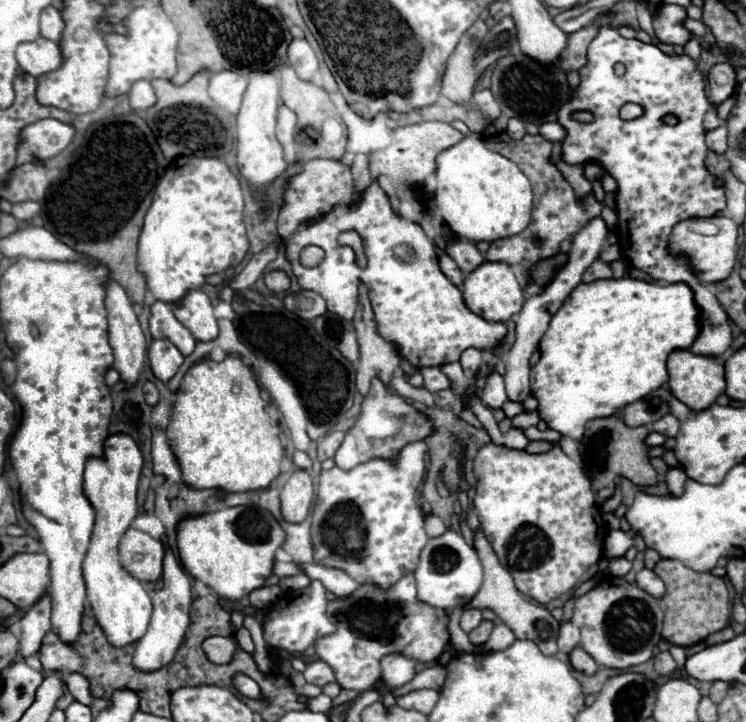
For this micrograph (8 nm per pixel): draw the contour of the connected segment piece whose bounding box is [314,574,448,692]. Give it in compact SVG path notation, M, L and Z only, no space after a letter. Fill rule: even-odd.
M406 574L390 590L378 586L360 586L352 596L336 598L328 604L328 616L336 632L320 638L314 648L322 662L330 664L342 688L368 690L380 680L380 658L386 654L404 654L420 662L436 660L448 644L448 614L416 598L414 576Z

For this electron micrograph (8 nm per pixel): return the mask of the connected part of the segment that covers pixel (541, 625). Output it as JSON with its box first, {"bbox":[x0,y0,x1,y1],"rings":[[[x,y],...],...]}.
{"bbox":[464,528,560,654],"rings":[[[478,528],[474,532],[474,548],[478,552],[478,558],[484,566],[484,584],[480,588],[480,592],[464,606],[466,610],[468,608],[490,608],[512,632],[516,638],[526,638],[526,640],[532,640],[544,654],[556,654],[556,638],[558,638],[558,628],[560,628],[560,622],[556,622],[552,618],[552,614],[544,608],[544,606],[536,606],[530,598],[522,596],[516,586],[514,586],[514,580],[510,576],[510,572],[500,564],[496,552],[492,550],[490,542],[486,540],[484,532]]]}

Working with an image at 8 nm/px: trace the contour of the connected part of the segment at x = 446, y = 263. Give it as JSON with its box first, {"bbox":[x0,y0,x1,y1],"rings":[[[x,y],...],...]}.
{"bbox":[440,254,464,288],"rings":[[[448,254],[440,256],[440,270],[444,272],[444,276],[448,276],[448,280],[452,280],[452,284],[456,284],[458,288],[462,288],[464,274],[460,272],[460,268],[456,266],[456,262]]]}

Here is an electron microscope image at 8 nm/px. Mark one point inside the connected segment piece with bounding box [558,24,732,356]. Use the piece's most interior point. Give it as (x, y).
(662, 178)

